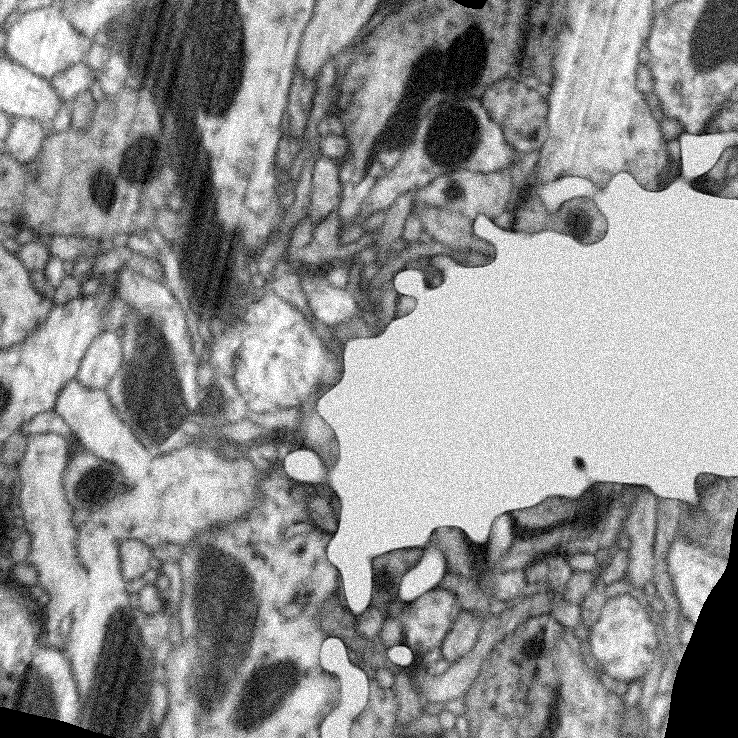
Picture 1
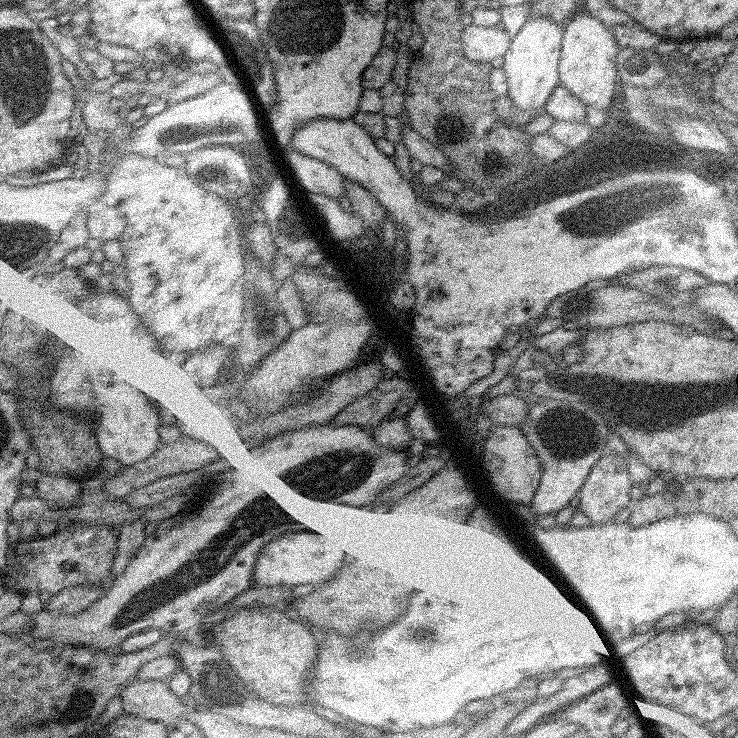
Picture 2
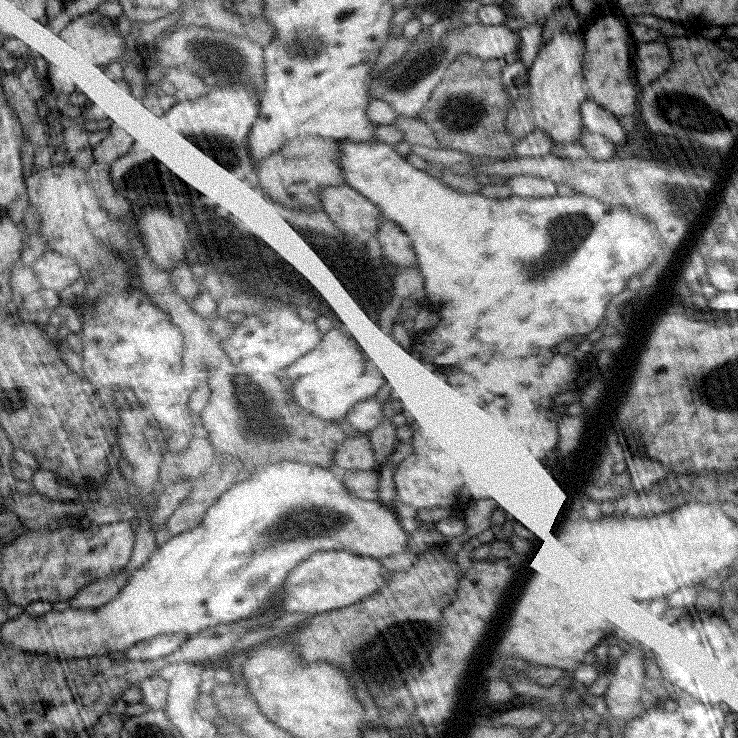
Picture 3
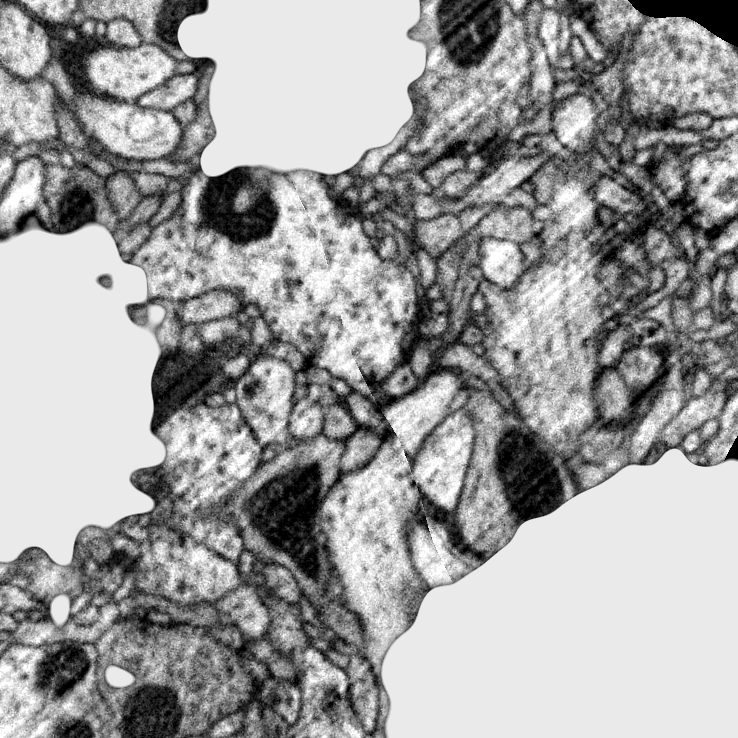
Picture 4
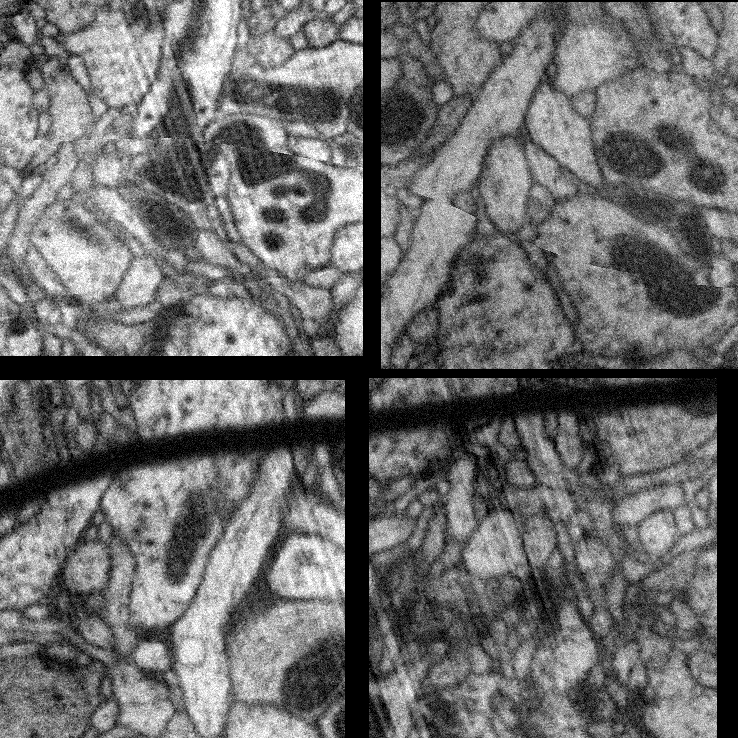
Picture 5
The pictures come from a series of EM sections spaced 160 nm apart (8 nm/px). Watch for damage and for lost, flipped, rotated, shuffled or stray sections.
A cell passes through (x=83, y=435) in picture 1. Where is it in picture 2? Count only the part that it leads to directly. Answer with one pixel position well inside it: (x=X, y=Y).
(x=325, y=35)

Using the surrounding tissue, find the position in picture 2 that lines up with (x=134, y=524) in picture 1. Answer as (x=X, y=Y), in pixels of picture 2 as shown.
(x=140, y=212)

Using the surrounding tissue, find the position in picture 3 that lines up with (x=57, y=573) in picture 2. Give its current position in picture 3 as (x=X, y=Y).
(x=70, y=577)

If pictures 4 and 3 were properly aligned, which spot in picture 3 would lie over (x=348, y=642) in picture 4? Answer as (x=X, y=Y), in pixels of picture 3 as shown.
(x=160, y=547)

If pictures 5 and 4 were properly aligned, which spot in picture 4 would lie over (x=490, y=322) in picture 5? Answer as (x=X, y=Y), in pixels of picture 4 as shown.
(x=261, y=232)

